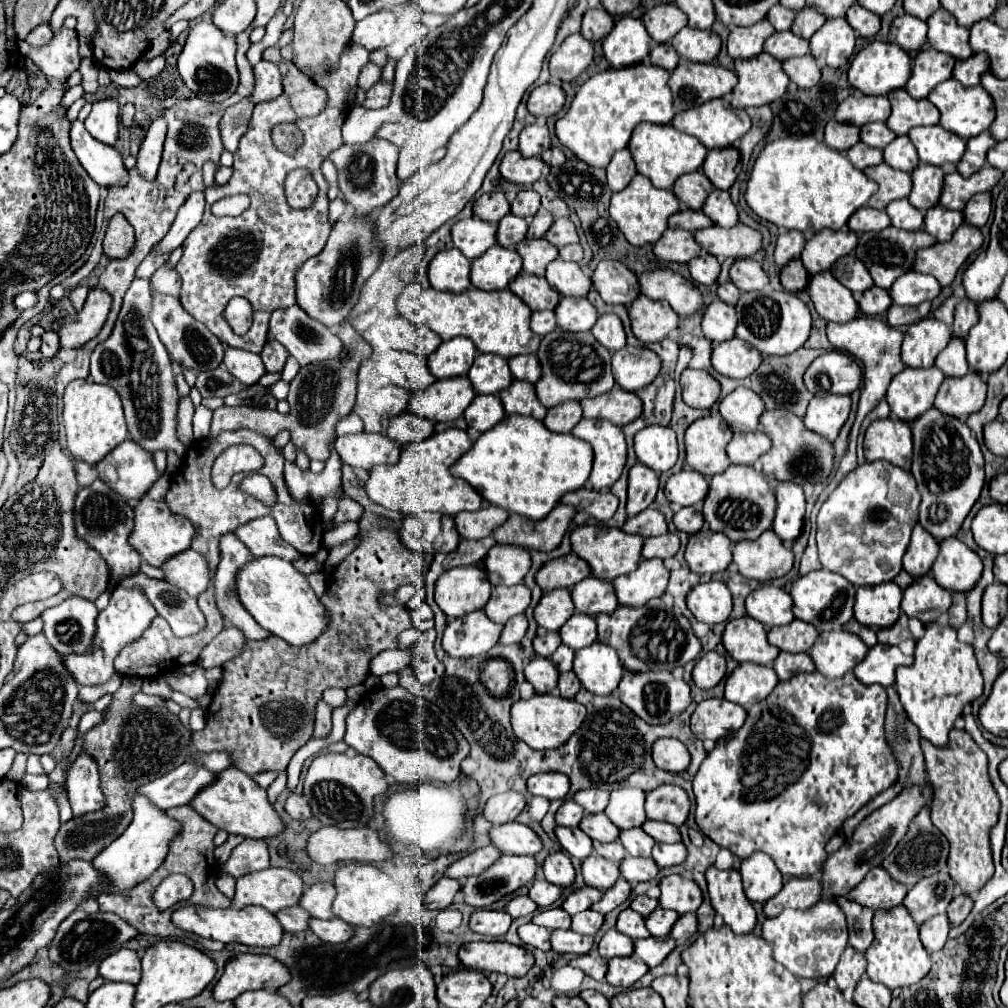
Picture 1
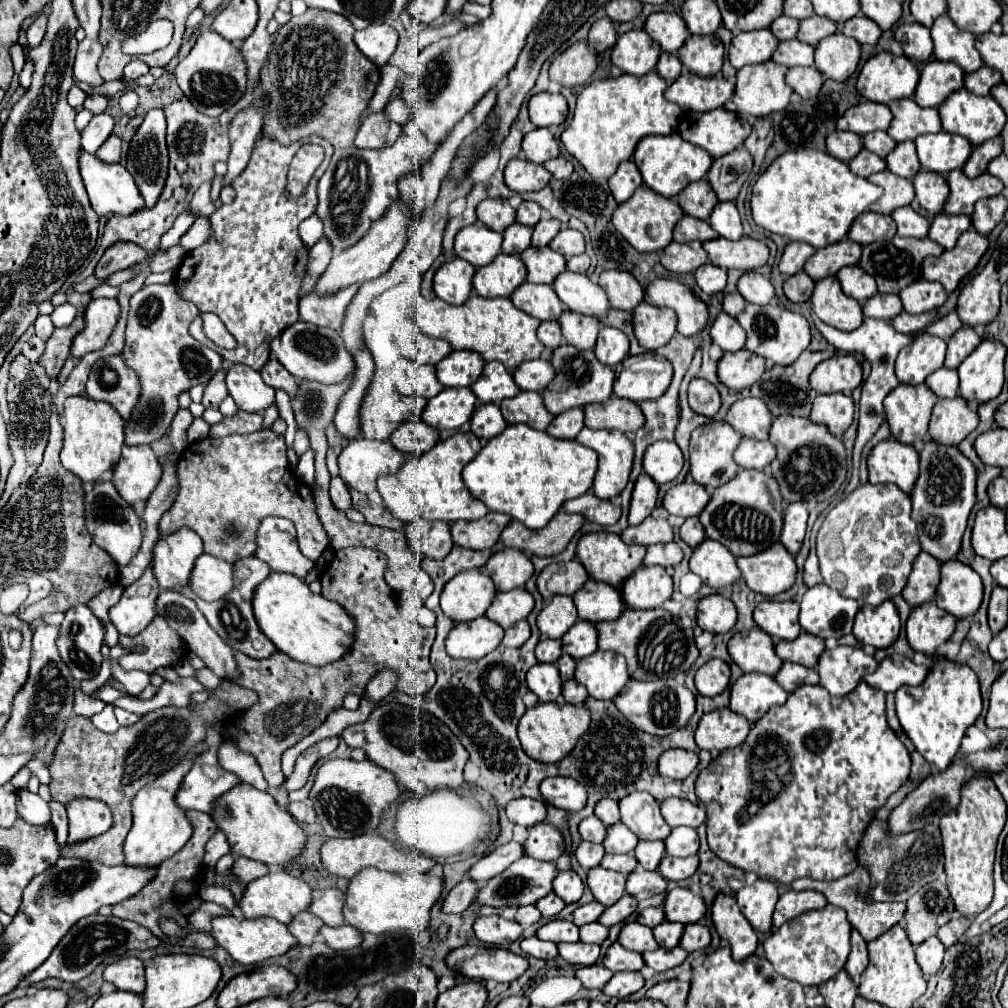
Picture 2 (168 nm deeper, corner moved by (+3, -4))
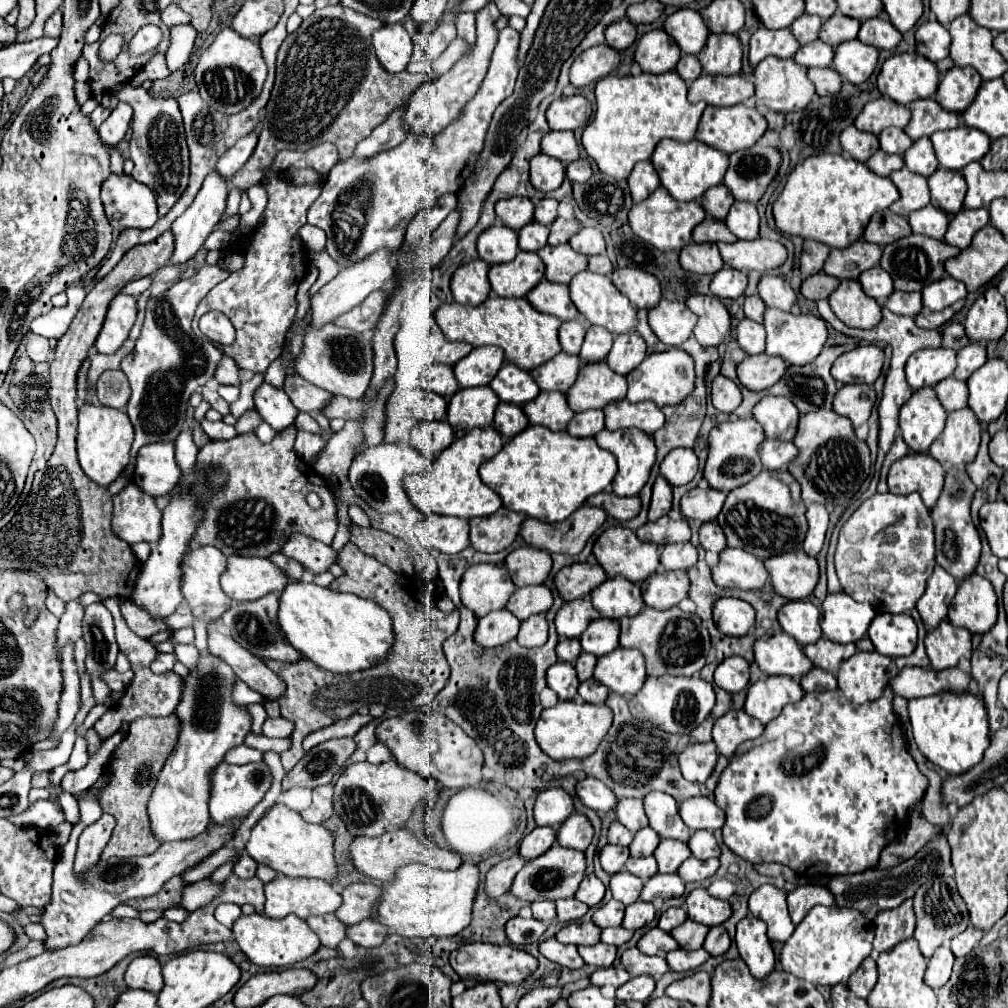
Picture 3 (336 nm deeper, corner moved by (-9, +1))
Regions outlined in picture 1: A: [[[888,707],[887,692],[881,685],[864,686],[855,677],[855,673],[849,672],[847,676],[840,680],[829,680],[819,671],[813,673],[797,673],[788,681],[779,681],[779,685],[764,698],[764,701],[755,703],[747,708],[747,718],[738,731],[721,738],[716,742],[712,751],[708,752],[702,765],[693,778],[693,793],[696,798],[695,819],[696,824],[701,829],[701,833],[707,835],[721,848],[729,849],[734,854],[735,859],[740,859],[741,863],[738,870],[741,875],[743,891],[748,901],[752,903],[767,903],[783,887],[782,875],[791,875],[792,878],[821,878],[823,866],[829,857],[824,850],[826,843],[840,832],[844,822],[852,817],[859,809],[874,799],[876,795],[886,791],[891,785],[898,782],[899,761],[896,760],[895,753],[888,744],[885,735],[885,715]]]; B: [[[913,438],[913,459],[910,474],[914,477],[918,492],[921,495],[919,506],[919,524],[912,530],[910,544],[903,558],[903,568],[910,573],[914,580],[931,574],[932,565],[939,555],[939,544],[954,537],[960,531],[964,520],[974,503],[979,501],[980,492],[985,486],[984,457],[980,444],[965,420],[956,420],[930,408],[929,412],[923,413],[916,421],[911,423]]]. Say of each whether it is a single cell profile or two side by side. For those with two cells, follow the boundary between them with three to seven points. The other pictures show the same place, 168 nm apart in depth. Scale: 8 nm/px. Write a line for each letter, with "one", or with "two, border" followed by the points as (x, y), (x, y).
A: two, border (741, 860), (755, 851), (763, 852), (771, 858), (782, 874)
B: two, border (918, 524), (929, 534), (938, 544)

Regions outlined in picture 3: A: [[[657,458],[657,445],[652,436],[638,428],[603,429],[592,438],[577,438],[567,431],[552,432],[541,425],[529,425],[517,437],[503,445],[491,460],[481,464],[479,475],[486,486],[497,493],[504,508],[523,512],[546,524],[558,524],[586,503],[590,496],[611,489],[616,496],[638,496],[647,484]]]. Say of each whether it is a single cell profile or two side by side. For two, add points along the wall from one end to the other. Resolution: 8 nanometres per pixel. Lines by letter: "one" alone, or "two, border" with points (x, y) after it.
A: two, border (595, 437), (594, 440), (614, 456), (617, 465), (615, 475), (609, 485), (610, 487)

